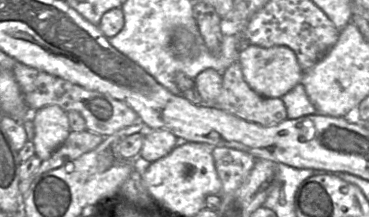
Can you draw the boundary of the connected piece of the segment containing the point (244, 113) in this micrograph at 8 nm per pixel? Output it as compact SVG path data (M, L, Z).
M238 61L222 74L222 87L216 107L243 120L262 126L277 125L287 118L281 98L259 95L245 82Z

